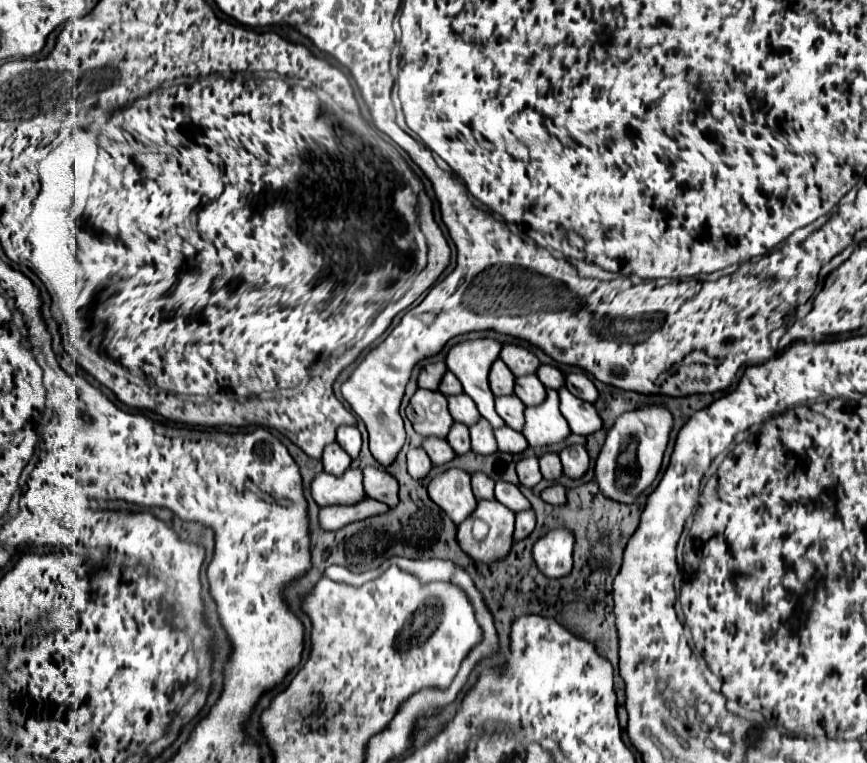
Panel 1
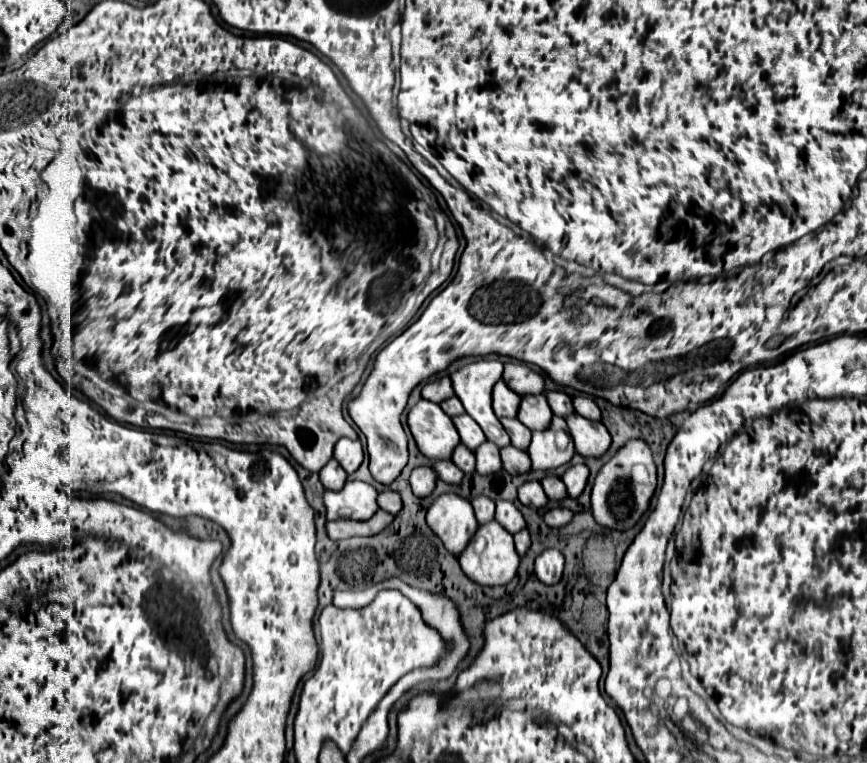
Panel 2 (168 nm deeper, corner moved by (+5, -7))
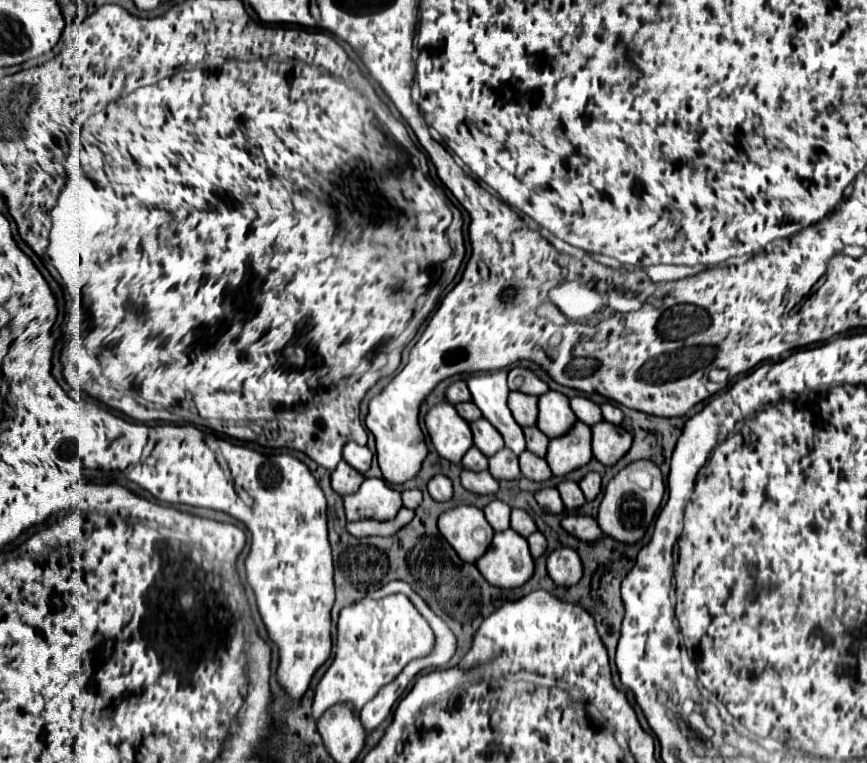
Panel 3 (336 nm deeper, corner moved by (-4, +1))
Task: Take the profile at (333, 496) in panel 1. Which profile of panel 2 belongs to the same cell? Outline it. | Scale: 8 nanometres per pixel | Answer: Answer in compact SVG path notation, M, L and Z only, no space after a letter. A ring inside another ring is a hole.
M347 482L343 490L333 492L325 490L323 504L327 508L327 520L351 518L351 520L369 520L377 508L377 490L367 482Z

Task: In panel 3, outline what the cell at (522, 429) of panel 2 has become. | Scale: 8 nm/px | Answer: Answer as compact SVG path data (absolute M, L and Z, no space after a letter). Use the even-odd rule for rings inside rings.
M524 428L524 436L526 436L526 448L530 452L534 452L536 456L544 458L548 452L548 436L542 434L538 428Z

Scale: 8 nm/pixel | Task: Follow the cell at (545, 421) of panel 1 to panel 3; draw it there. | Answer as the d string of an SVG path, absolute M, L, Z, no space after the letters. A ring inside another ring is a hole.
M578 422L570 434L550 440L546 462L554 476L566 476L592 460L590 448L592 432L586 424Z

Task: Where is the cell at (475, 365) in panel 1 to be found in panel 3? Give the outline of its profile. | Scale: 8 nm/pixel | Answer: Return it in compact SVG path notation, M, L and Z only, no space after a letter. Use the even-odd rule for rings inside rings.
M508 370L498 372L482 372L468 380L468 388L472 392L474 404L482 410L482 416L502 434L506 448L510 448L516 456L526 450L524 432L518 428L512 412L508 408L510 388L506 384Z

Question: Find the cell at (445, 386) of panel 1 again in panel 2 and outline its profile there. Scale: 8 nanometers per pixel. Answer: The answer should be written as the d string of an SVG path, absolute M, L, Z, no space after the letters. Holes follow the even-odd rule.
M451 396L451 398L443 400L443 402L441 402L441 408L443 408L449 416L457 416L457 414L463 414L463 412L465 412L465 410L463 410L463 404L461 404L461 400L457 400L457 396Z

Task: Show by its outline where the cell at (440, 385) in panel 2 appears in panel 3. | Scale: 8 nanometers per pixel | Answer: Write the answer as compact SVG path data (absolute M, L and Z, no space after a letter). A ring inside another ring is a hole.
M462 380L454 382L454 384L448 388L446 398L448 398L448 402L450 402L450 404L460 404L460 402L470 402L470 400L472 400L470 390L468 390L466 382L462 382Z

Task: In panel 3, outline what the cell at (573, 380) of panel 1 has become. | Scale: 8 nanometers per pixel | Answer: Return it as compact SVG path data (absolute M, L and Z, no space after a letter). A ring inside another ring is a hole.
M602 404L600 406L602 408L602 414L604 414L604 420L606 422L610 422L610 424L622 424L622 420L624 420L624 414L622 414L622 410L618 408L618 406L612 406L612 404Z

